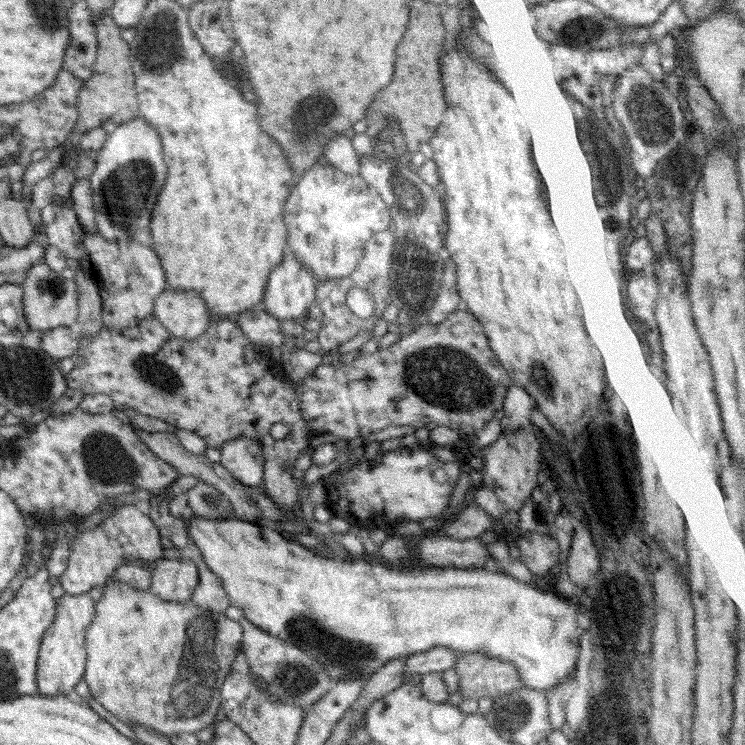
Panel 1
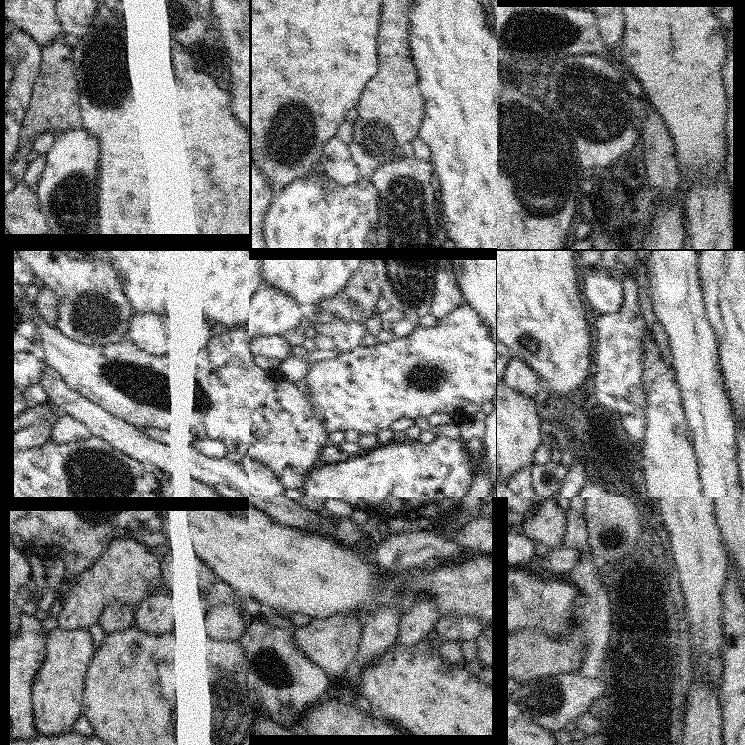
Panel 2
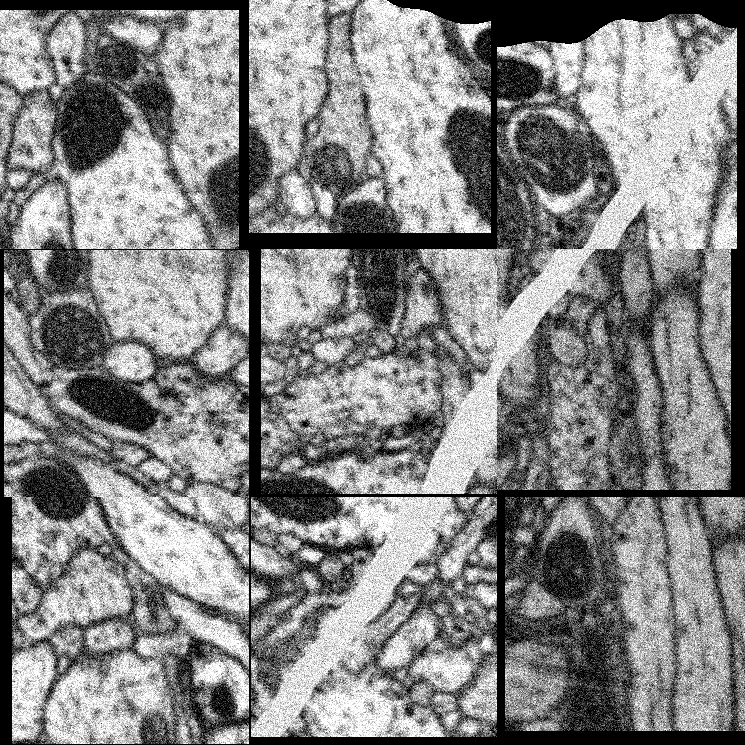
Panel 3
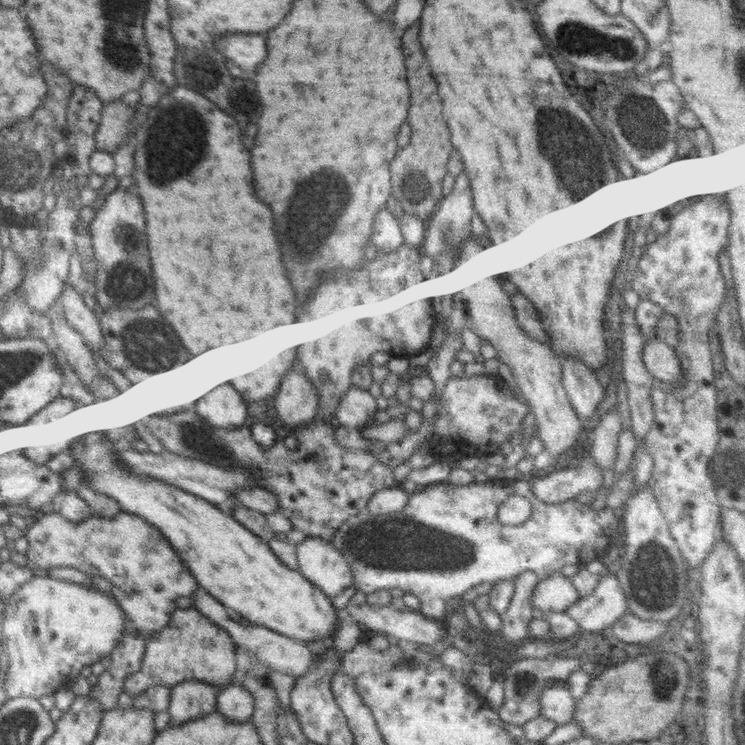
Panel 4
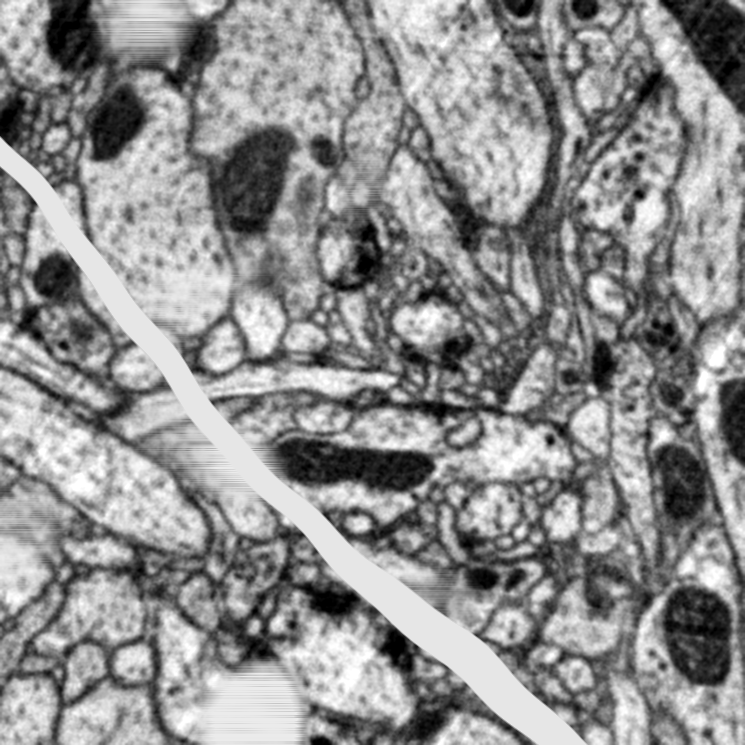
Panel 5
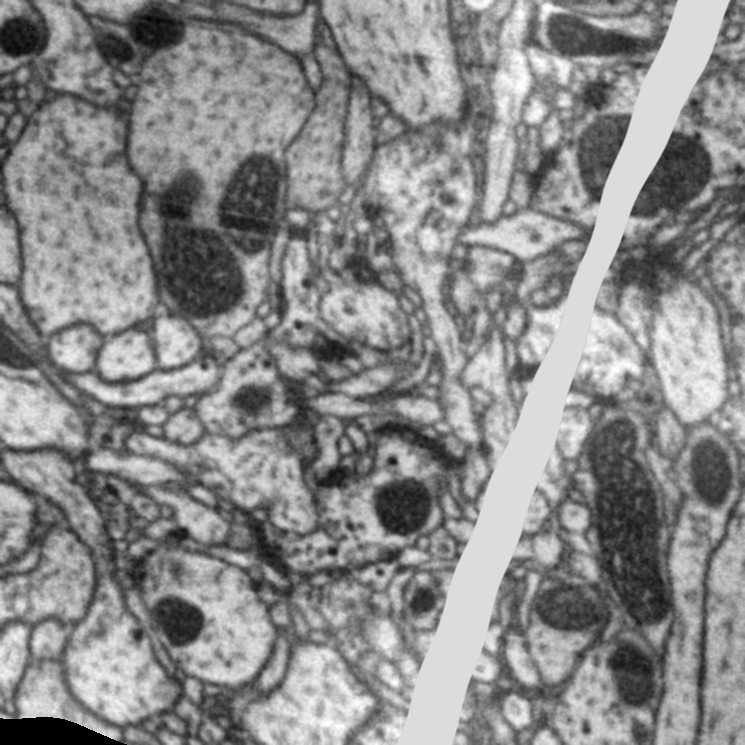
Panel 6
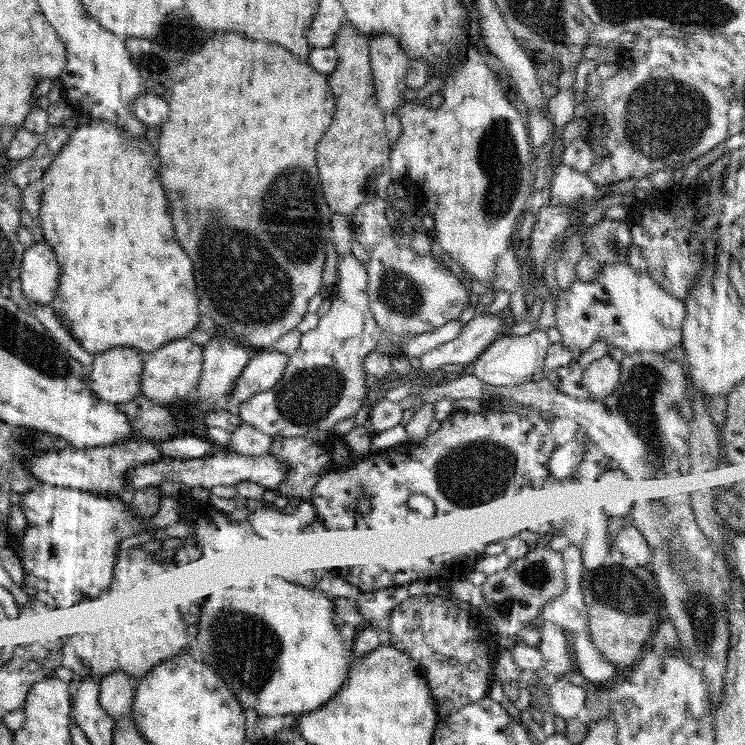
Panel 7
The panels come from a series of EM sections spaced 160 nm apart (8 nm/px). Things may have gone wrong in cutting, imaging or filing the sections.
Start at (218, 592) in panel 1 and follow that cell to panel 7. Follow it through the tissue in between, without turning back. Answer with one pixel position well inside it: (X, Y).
(117, 693)

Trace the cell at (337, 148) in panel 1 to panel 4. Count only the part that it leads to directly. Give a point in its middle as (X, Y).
(387, 235)

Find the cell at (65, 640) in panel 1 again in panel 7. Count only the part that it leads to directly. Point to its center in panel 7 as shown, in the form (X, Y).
(44, 742)

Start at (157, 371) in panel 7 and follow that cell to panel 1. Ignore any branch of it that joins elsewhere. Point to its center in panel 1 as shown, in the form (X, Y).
(290, 288)

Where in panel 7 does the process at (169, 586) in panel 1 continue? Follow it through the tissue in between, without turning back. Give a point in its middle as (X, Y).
(99, 727)

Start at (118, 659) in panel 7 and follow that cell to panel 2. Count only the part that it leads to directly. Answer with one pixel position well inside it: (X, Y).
(127, 573)

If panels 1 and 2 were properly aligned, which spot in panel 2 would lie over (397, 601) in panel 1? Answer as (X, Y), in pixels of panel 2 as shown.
(404, 580)

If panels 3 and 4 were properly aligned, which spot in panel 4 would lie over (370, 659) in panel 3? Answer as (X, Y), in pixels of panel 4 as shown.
(461, 689)

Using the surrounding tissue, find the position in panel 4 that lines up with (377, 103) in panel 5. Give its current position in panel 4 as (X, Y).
(424, 142)

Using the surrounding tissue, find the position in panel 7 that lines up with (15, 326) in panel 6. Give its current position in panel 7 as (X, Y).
(67, 343)

